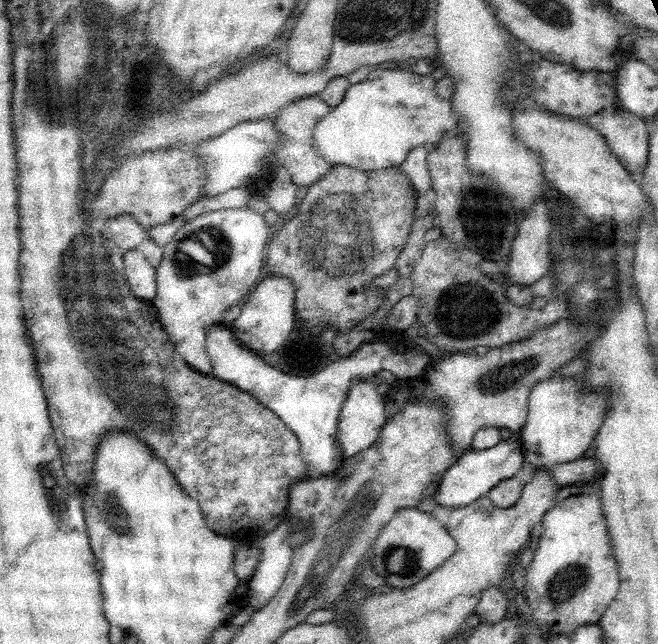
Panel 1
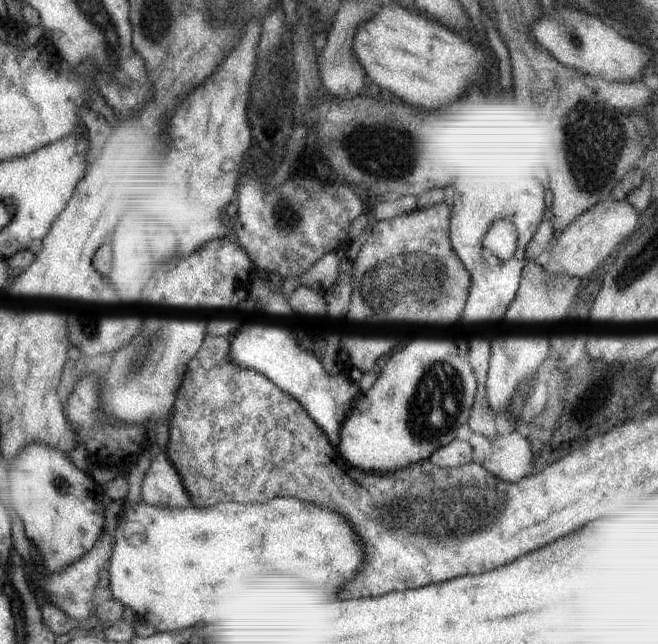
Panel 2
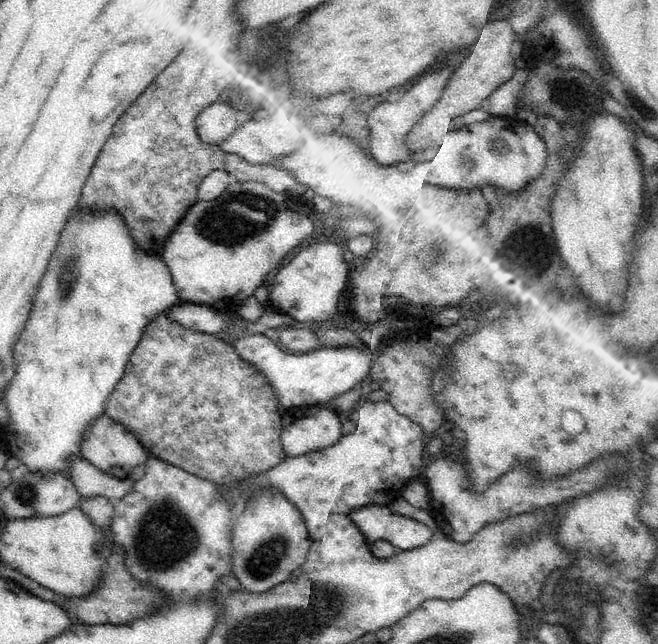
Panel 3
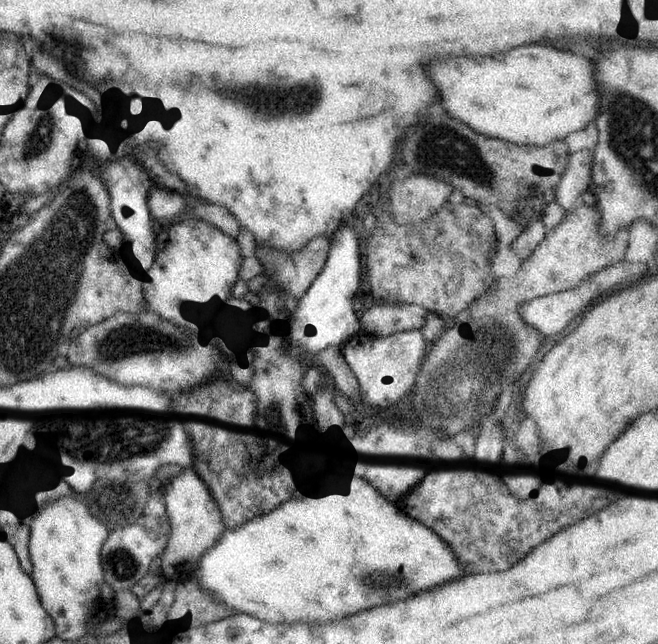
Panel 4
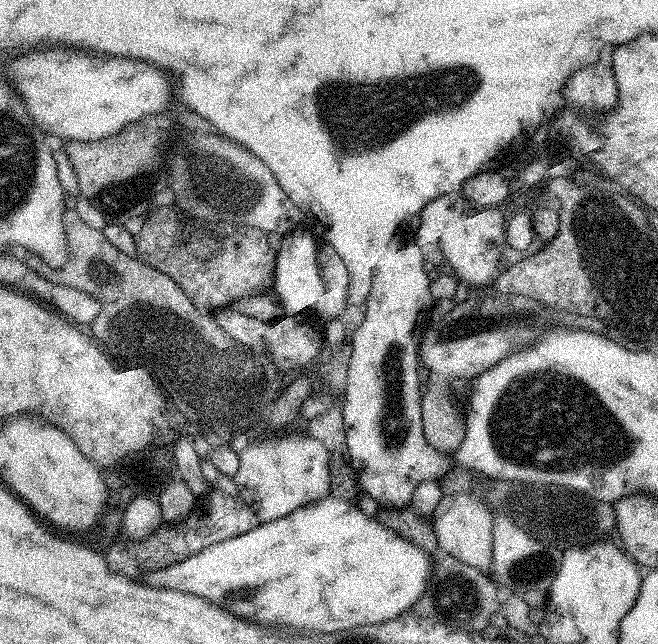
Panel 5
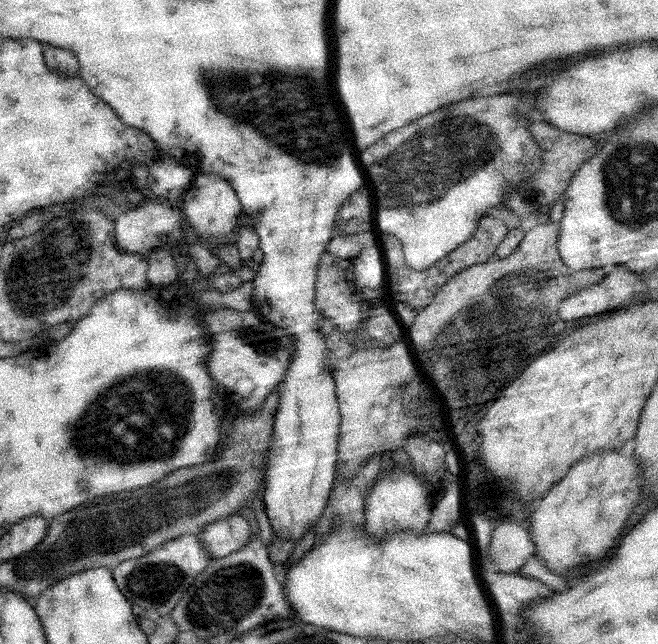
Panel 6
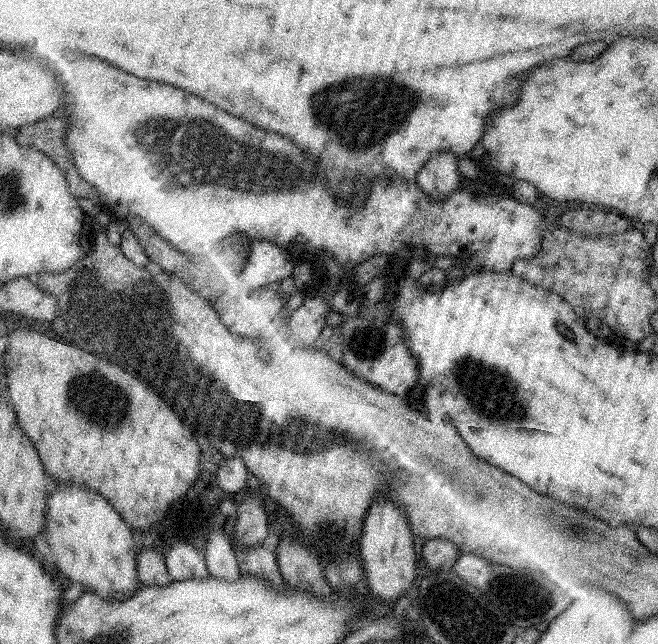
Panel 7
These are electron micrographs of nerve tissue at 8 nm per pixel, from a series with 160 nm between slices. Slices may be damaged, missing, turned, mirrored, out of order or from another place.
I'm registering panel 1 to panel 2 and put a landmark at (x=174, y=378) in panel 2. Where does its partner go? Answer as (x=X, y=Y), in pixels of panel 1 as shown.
(x=321, y=495)

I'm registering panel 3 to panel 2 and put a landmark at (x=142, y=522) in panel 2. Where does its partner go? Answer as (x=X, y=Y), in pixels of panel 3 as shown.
(x=81, y=474)

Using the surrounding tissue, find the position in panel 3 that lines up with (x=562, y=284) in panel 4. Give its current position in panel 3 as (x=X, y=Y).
(x=417, y=112)

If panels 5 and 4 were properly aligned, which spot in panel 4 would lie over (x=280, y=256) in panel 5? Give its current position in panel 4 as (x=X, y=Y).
(x=365, y=261)

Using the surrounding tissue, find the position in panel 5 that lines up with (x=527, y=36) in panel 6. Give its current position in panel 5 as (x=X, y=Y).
(x=110, y=38)

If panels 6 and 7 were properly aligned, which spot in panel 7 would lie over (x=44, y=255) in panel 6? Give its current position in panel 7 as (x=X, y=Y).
(x=601, y=248)

